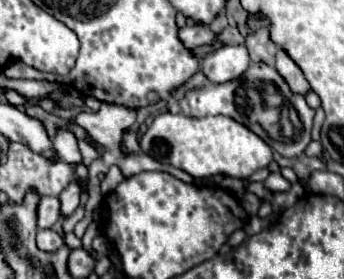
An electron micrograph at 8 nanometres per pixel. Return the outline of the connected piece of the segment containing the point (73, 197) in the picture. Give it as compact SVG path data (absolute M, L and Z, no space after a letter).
M72 177L72 185L68 185L68 189L64 189L64 193L60 193L64 217L70 217L76 211L76 207L80 205L80 193L82 193L82 185L80 185L78 177Z

